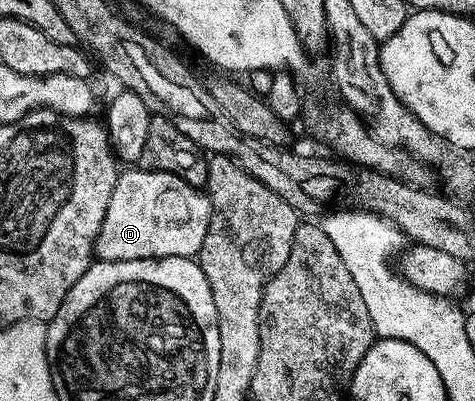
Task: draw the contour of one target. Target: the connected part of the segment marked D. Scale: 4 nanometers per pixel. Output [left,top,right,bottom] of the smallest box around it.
[95,170,211,263]

